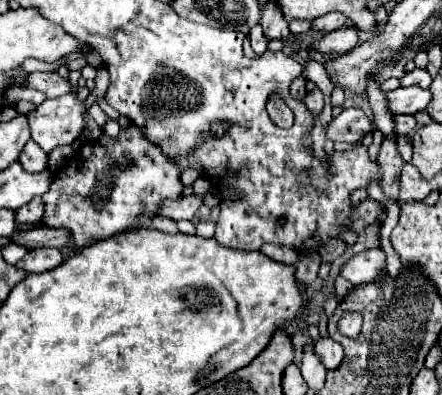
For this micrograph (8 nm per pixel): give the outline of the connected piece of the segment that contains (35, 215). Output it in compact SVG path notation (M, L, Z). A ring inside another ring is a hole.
M35 196L35 200L31 200L31 204L25 204L23 208L17 210L17 222L23 222L23 224L35 224L41 220L43 216L43 200L41 196Z

